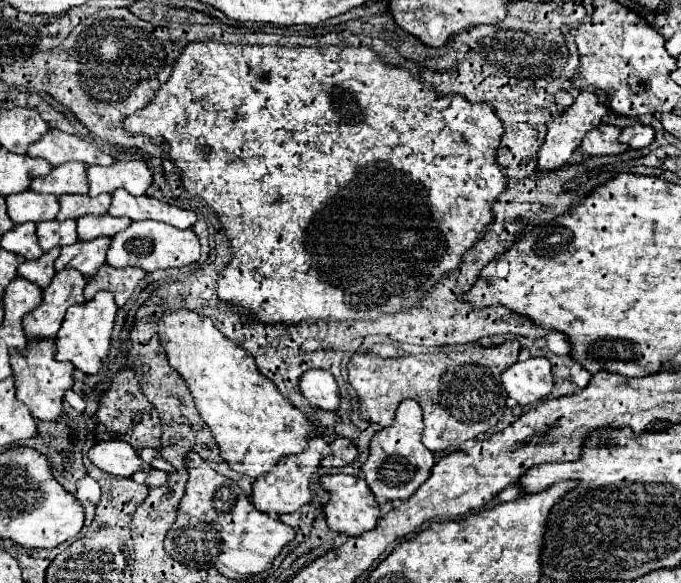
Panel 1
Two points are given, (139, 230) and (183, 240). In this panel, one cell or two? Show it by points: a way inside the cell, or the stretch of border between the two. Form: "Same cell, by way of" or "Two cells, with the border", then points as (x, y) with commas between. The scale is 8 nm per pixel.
Same cell, by way of (154, 226)

